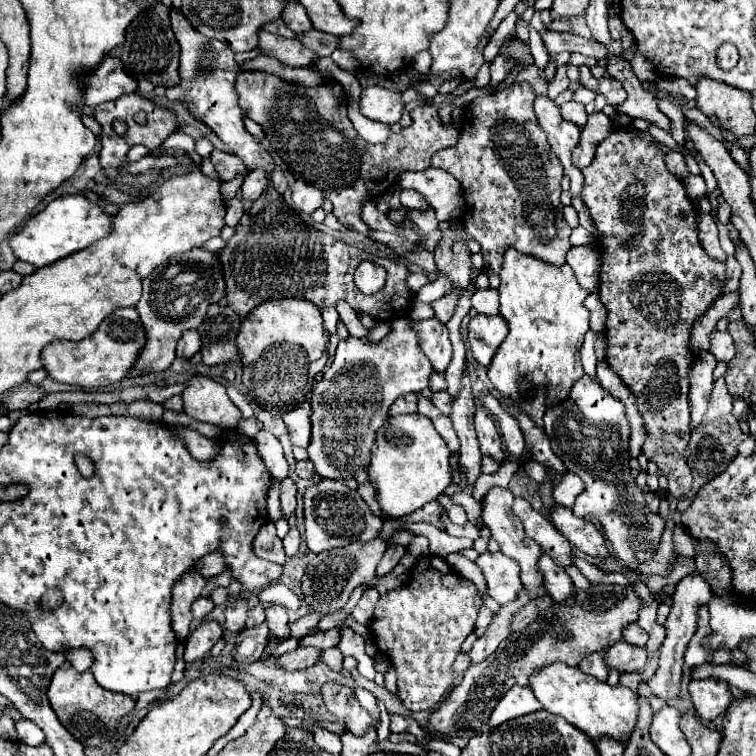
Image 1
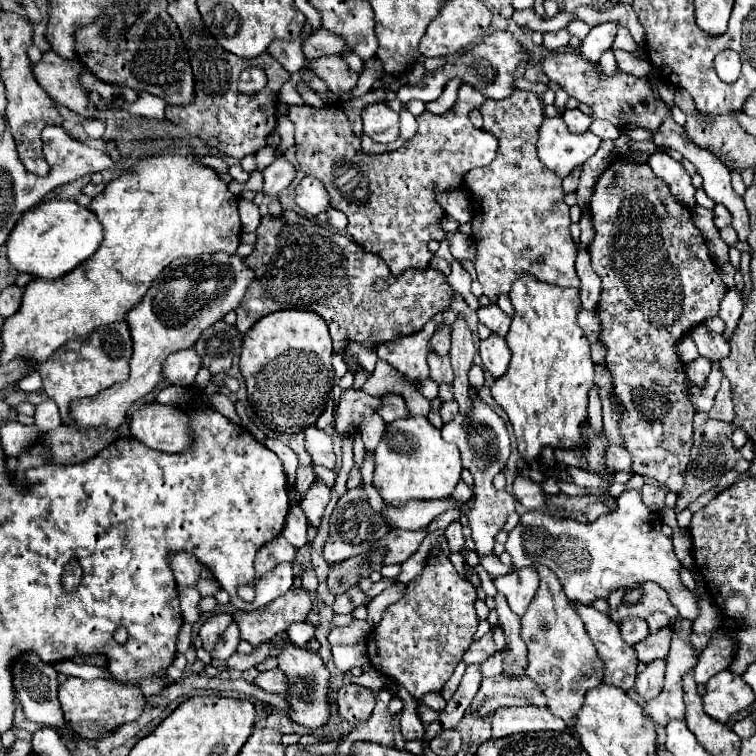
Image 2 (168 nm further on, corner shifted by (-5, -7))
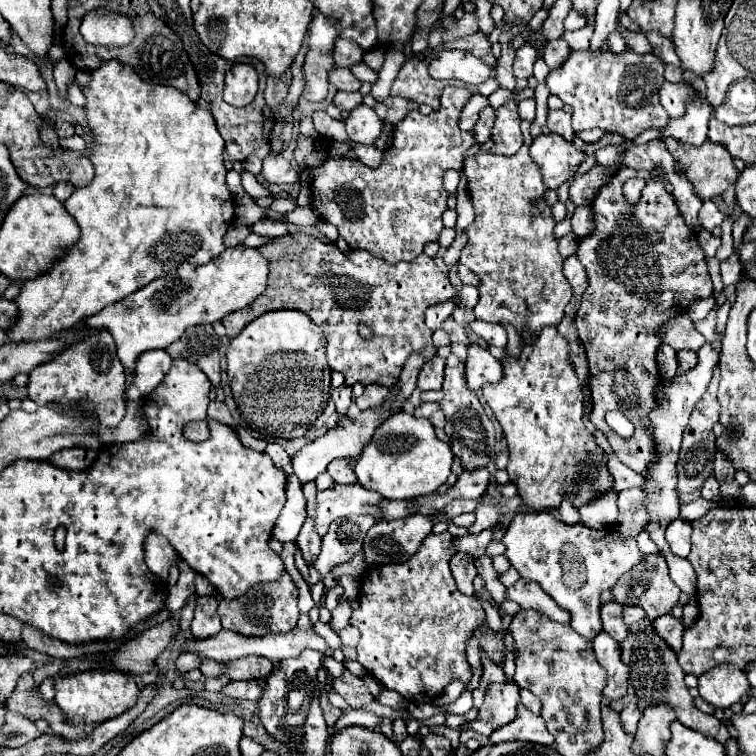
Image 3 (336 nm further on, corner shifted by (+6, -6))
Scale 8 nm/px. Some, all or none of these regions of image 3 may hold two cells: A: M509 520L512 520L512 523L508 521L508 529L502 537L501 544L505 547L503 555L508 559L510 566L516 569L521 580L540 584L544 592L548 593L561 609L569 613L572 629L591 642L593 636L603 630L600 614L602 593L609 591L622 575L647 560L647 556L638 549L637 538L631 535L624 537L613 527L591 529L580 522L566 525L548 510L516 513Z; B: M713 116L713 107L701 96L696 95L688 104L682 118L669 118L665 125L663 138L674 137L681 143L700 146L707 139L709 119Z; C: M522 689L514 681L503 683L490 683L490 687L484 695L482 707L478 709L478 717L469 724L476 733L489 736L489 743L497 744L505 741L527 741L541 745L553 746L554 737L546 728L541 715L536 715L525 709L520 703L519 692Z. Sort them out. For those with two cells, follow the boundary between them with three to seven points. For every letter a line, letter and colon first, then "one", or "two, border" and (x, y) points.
A: one
B: one
C: two, border (520, 703), (516, 706), (515, 715), (506, 724), (496, 728), (489, 736)

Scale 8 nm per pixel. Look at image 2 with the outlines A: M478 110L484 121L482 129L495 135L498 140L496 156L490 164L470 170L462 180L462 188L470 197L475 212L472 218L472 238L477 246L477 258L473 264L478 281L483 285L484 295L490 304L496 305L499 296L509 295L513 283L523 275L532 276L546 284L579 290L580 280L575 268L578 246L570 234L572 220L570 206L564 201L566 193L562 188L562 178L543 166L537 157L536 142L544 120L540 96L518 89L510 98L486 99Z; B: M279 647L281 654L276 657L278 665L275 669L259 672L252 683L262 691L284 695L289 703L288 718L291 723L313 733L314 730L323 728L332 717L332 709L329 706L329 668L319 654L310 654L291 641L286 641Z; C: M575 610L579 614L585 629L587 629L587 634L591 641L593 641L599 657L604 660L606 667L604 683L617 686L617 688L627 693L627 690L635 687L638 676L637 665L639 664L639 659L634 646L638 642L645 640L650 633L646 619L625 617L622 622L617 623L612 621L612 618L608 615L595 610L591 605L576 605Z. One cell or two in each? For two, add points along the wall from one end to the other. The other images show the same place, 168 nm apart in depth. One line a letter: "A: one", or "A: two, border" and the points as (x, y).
A: one
B: two, border (276, 666), (286, 677), (287, 688), (285, 696)
C: two, border (618, 623), (620, 635), (633, 647)

